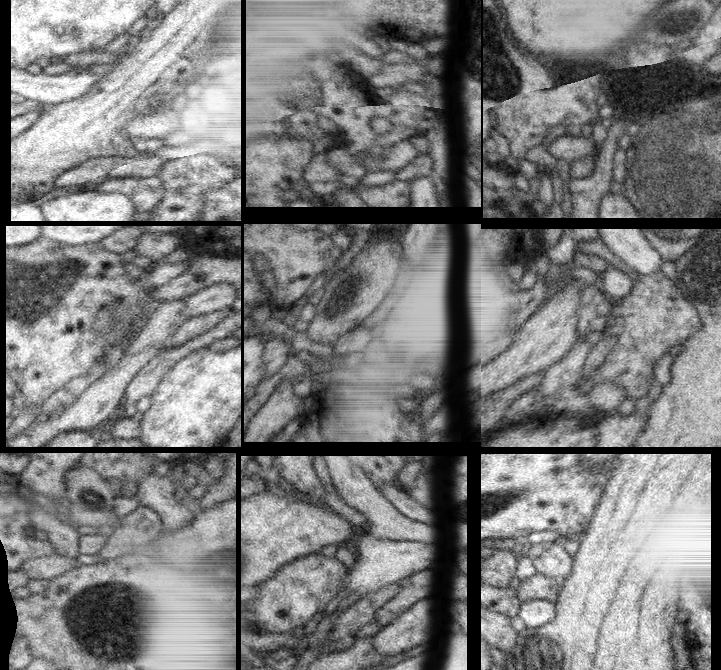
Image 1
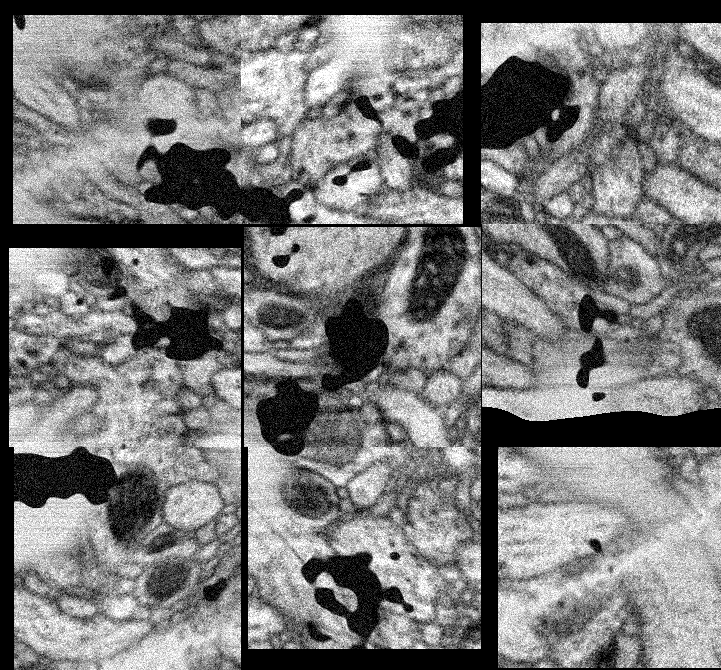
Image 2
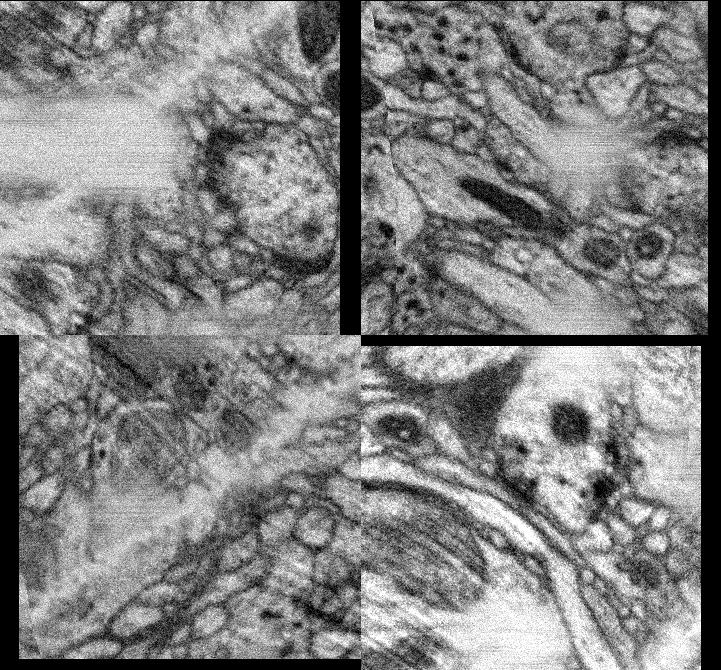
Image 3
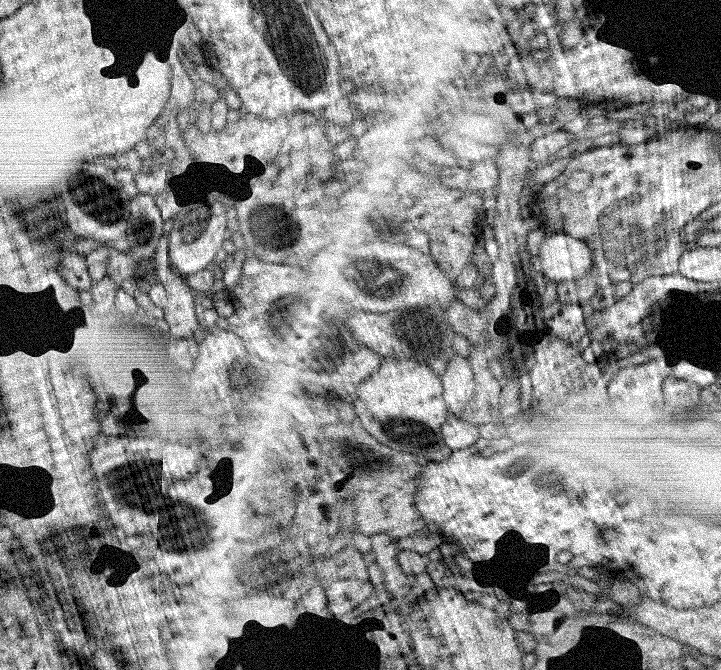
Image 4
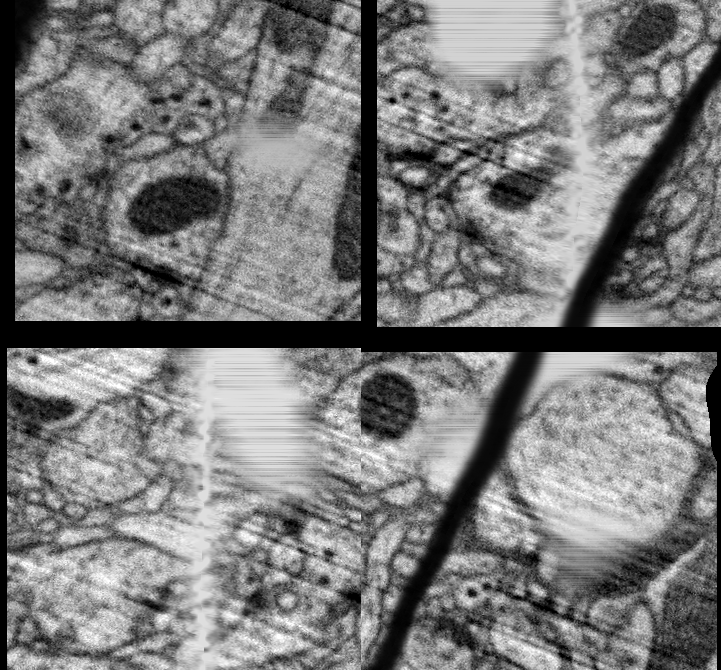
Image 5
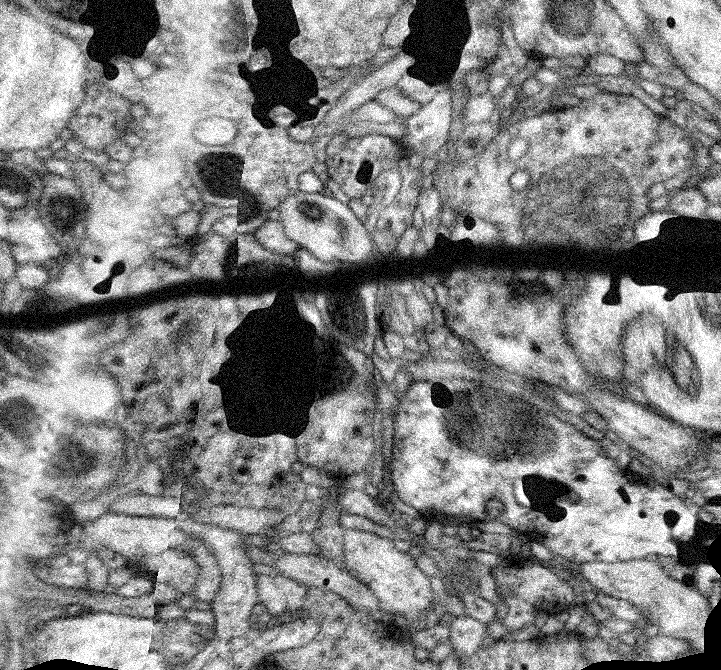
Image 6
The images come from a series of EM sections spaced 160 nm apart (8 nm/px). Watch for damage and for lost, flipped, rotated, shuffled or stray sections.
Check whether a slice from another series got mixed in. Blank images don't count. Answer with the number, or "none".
none

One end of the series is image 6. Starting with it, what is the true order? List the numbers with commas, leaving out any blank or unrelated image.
6, 4, 5, 1, 2, 3

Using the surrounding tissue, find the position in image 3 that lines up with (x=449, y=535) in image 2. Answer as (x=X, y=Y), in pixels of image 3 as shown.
(x=209, y=29)

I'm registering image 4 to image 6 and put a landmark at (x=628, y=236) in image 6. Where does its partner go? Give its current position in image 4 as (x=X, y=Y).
(x=671, y=262)

